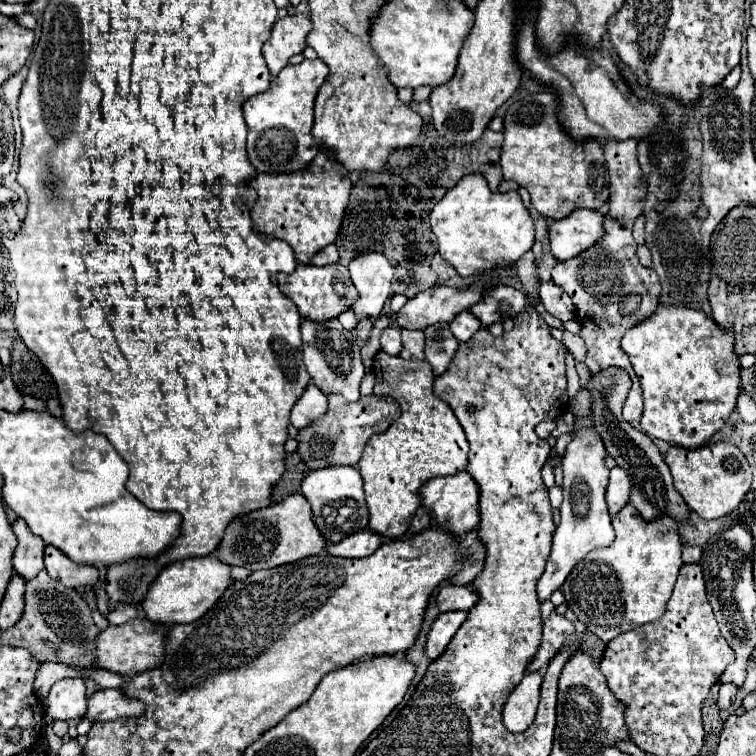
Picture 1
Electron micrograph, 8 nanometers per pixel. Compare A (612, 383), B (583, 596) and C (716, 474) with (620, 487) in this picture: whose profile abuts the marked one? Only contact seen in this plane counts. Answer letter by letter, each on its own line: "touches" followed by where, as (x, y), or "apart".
A: touches (629, 478)
B: touches (620, 510)
C: apart

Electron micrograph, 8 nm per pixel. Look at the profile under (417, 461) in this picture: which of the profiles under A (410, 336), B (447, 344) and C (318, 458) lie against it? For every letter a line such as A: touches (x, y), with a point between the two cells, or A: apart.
A: touches (410, 359)
B: touches (431, 367)
C: touches (370, 438)

